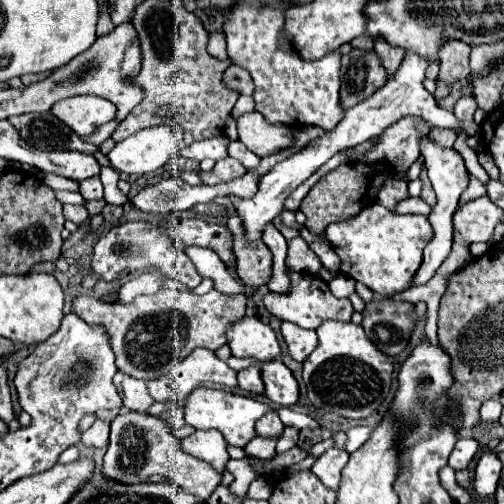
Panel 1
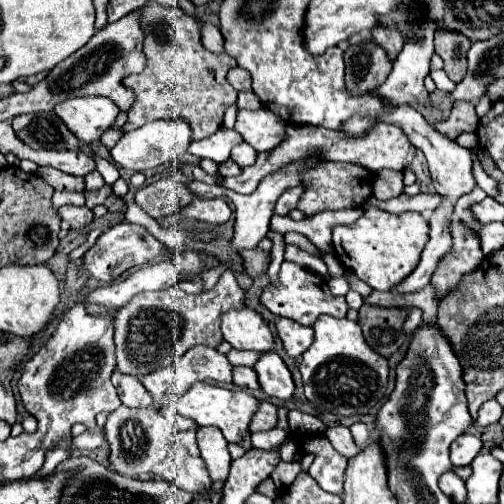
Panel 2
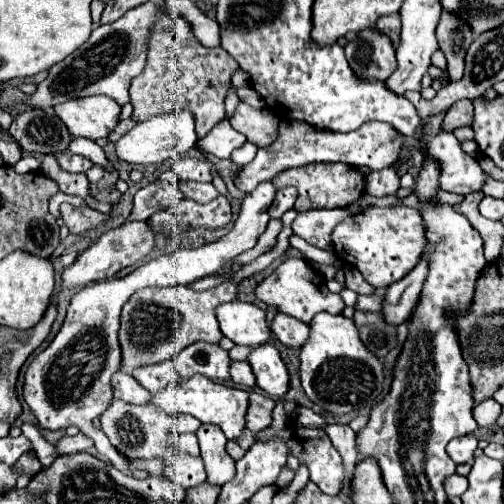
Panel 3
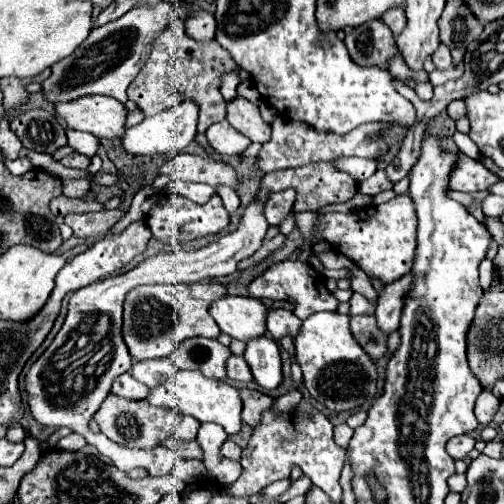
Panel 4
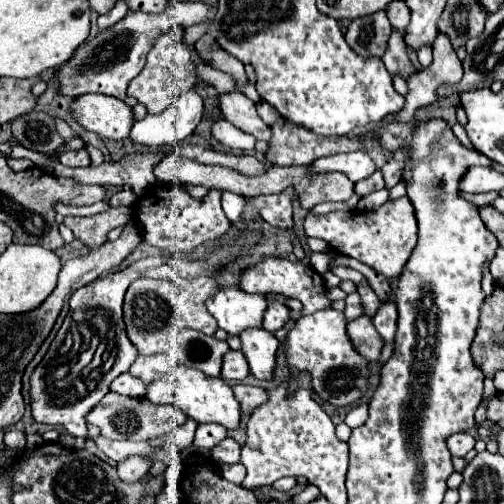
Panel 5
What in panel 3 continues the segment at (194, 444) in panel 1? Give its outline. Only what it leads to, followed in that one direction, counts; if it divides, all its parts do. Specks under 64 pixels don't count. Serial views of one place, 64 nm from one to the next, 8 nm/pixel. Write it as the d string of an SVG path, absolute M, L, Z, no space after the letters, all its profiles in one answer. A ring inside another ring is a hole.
M202 424L198 428L196 436L200 442L202 460L206 464L208 482L222 486L228 480L232 480L232 474L236 474L236 470L234 470L234 460L226 452L228 440L226 440L224 432L220 432L220 428L216 428L212 424Z

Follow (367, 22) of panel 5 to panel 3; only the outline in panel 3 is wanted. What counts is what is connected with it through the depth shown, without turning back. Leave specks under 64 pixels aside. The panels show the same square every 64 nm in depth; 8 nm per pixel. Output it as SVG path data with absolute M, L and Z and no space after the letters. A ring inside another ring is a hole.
M366 28L356 40L348 42L346 58L360 80L382 82L396 70L396 50L388 44L388 36L380 36L374 28Z

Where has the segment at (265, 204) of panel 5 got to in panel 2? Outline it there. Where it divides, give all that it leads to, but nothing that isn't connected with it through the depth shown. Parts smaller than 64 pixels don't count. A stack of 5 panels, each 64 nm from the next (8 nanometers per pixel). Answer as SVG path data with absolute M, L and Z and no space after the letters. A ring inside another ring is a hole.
M302 184L292 188L292 190L288 190L288 192L284 192L284 196L280 196L280 200L276 202L276 214L290 214L292 210L296 209L302 192L304 192Z

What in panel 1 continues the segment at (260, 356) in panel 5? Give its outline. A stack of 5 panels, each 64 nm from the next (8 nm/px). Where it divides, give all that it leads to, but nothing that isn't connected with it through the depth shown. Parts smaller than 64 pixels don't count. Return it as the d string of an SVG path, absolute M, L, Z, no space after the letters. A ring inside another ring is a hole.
M272 360L262 364L262 376L266 386L266 396L280 406L294 406L298 402L298 382L292 372L282 364L282 360Z

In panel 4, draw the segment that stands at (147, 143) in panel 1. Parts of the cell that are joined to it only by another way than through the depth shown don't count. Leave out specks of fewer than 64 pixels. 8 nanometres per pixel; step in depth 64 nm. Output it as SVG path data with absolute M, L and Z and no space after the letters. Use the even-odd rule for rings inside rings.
M190 100L178 104L172 110L164 110L156 116L144 118L140 124L132 126L122 136L122 148L130 156L164 156L164 154L182 154L188 144L196 138L196 124L198 124L198 108Z

